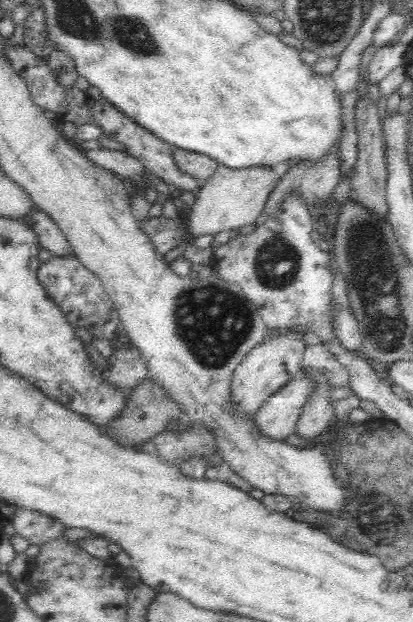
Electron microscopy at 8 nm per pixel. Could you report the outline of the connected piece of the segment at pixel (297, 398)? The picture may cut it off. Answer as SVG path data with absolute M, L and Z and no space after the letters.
M303 374L292 379L269 397L254 414L257 428L270 440L284 441L296 432L304 404L313 394L315 384Z

